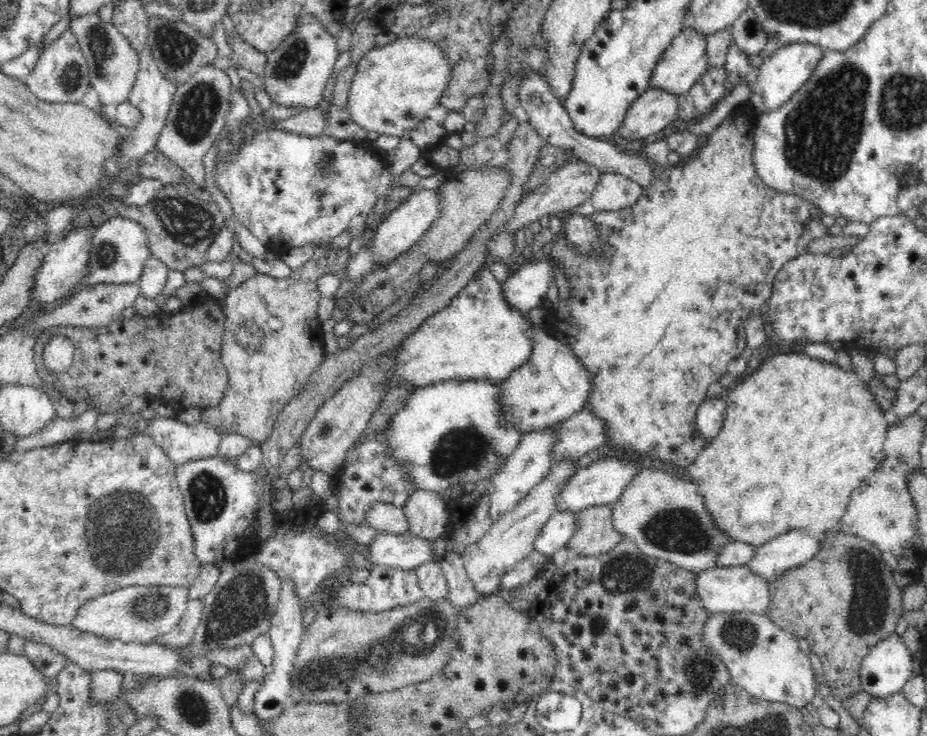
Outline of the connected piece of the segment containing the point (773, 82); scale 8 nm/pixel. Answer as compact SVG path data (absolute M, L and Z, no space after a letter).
M794 43L781 45L774 54L764 59L760 66L758 79L752 87L749 102L760 114L779 109L791 96L794 96L812 77L819 66L824 50L814 44Z

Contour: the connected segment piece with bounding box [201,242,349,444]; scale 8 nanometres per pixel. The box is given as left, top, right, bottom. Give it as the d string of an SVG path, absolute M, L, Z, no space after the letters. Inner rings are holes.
M328 242L315 247L312 258L304 266L292 270L289 277L279 279L263 273L256 273L256 276L242 282L238 288L234 288L226 294L227 297L223 301L225 331L223 332L221 359L227 370L229 386L218 406L201 410L202 421L214 425L222 433L222 436L238 433L258 444L262 444L269 438L281 410L301 393L308 378L326 357L323 330L318 318L318 300L321 297L321 292L318 291L317 283L319 278L325 274L341 275L349 264L347 249L333 248L331 242ZM248 320L254 321L262 329L262 342L254 352L239 346L239 342L235 338L237 330Z

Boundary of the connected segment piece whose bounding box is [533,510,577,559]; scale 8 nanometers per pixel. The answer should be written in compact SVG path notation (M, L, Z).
M564 510L564 512L557 511L548 520L548 523L542 527L533 549L550 559L552 554L570 543L572 534L576 530L576 525L576 513L568 510Z

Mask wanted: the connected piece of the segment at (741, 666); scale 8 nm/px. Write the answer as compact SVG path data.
M748 612L712 615L704 627L702 637L710 651L718 655L730 671L731 682L741 686L748 694L770 702L783 702L799 709L812 707L816 696L816 681L810 659L798 648L798 641L794 636L778 627L766 615Z

